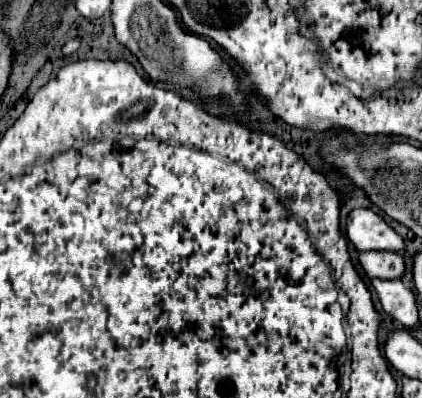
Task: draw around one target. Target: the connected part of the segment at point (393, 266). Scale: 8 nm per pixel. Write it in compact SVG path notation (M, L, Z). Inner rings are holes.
M357 250L359 264L369 278L393 280L405 272L401 254L387 250Z

